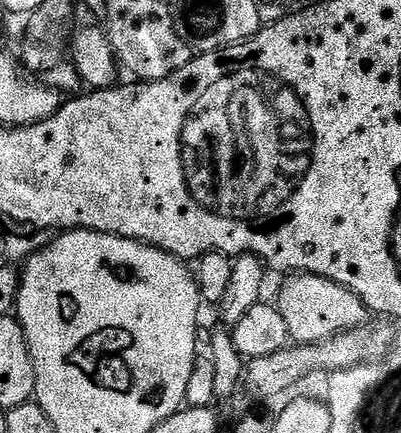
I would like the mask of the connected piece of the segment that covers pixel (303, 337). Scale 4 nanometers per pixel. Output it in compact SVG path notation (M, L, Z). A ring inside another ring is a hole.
M293 273L281 287L281 296L275 299L275 306L283 313L283 321L287 321L290 340L294 344L304 345L307 343L324 343L325 340L342 335L345 331L354 331L357 327L366 326L371 312L368 307L363 305L363 301L351 289L331 281L327 277L318 275L306 275L304 273Z

